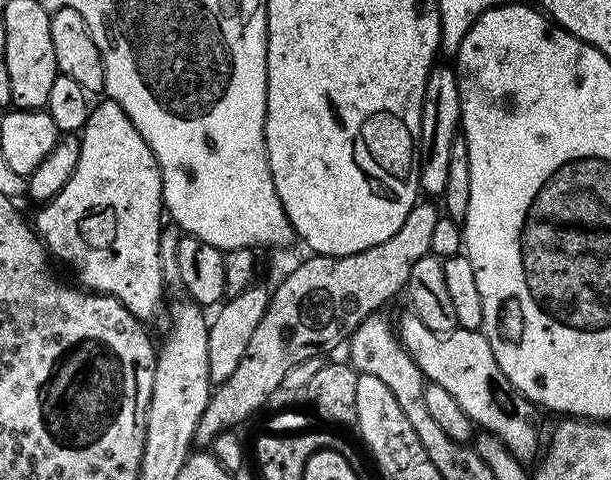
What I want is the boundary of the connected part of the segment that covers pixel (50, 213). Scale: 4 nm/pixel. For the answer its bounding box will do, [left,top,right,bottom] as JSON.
[32,100,164,320]

